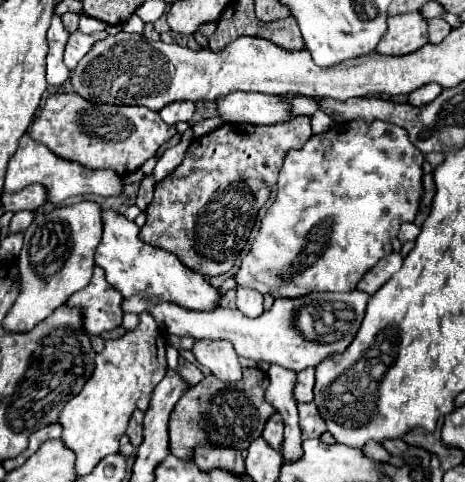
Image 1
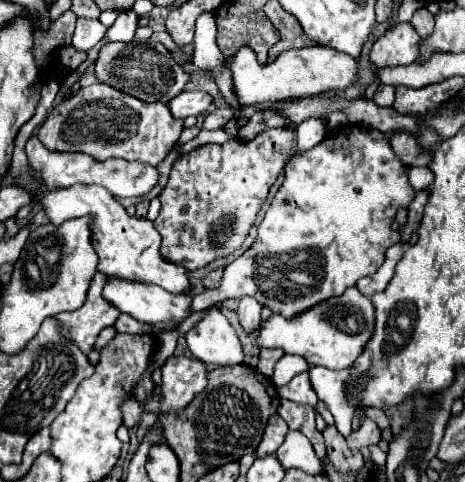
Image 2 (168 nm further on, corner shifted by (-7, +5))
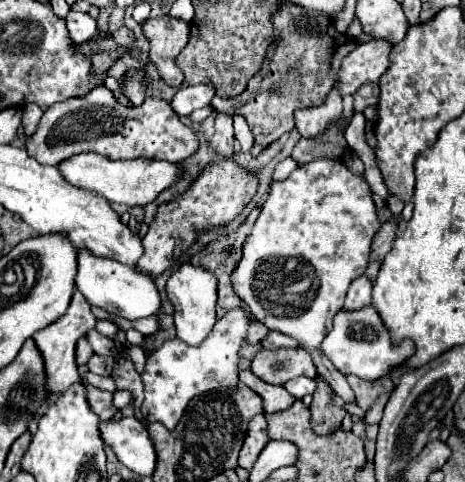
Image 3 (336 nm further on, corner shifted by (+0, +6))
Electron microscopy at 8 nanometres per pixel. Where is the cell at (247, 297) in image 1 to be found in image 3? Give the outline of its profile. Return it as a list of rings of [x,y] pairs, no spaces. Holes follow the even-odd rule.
[[[233,308],[223,318],[217,320],[215,328],[201,346],[187,346],[175,338],[165,342],[151,356],[147,356],[147,366],[141,376],[145,384],[145,400],[141,406],[143,418],[149,424],[161,422],[169,430],[173,430],[173,426],[179,422],[185,406],[193,396],[207,390],[237,386],[239,348],[247,338],[249,322],[251,322],[251,314],[245,308]]]

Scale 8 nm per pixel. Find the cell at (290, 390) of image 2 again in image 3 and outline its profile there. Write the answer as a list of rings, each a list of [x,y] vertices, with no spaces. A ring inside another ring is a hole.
[[[241,370],[239,372],[239,380],[243,384],[247,384],[253,392],[257,392],[263,398],[263,412],[279,412],[279,410],[285,410],[285,408],[293,406],[293,402],[297,400],[283,386],[267,384],[267,382],[259,380],[257,376],[253,376],[251,370]]]

